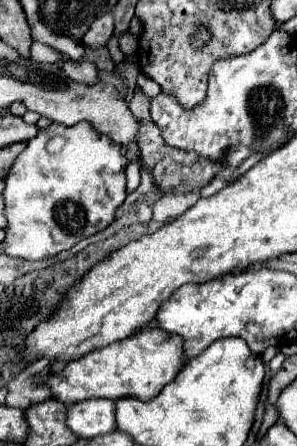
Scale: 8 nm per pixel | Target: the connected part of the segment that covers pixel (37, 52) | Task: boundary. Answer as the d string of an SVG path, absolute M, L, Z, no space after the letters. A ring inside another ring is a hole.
M34 41L30 49L30 59L36 63L56 63L60 59L60 53L56 53L52 47L46 47L44 43Z

